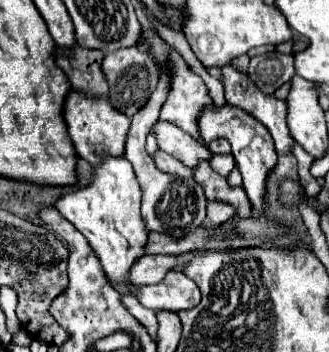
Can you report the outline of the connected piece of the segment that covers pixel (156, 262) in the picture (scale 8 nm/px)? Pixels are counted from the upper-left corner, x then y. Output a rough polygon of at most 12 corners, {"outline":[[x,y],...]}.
{"outline":[[165,254],[141,256],[129,272],[133,284],[159,284],[175,268]]}

